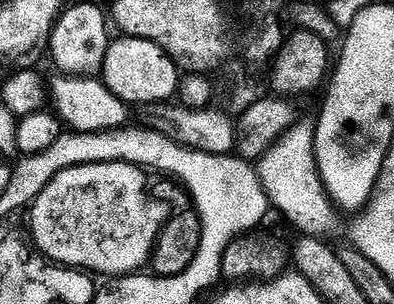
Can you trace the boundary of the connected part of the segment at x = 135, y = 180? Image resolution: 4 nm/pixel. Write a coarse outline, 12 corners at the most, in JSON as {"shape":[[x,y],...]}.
{"shape":[[96,163],[38,200],[60,261],[132,274],[172,215],[145,171]]}

